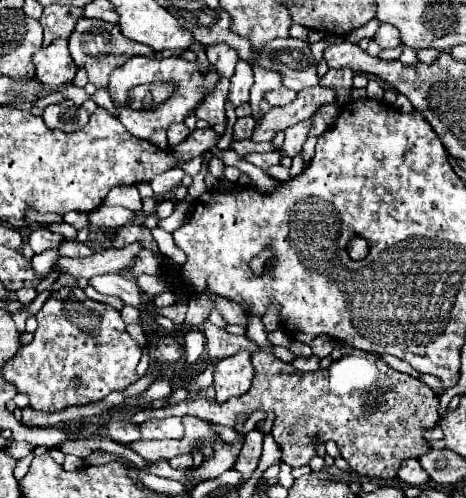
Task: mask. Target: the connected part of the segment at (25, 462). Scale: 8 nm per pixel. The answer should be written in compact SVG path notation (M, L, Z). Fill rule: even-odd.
M30 453L16 464L16 467L14 469L14 476L18 482L20 482L21 479L26 475L27 470L29 470L29 467L34 457L34 453Z

